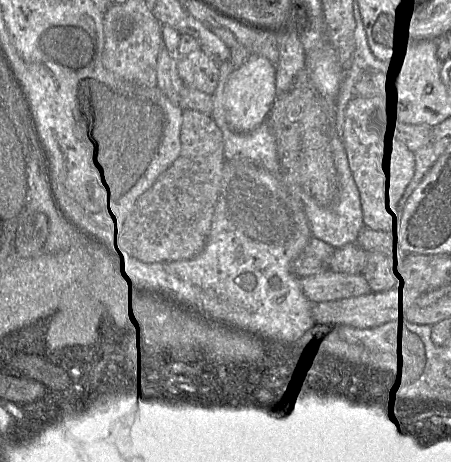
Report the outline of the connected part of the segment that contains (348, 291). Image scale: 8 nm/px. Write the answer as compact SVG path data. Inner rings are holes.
M326 268L298 278L304 295L314 304L370 292L370 286L364 274L363 276L346 274Z

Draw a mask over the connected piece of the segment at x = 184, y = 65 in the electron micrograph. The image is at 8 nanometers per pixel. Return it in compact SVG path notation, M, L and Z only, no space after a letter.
M163 27L163 40L169 53L177 60L181 79L189 87L212 94L219 79L219 67L199 49L198 42L171 27Z

